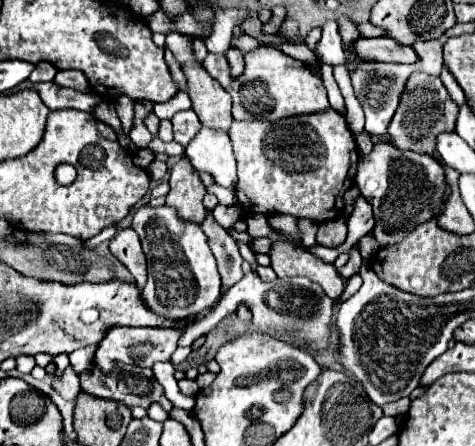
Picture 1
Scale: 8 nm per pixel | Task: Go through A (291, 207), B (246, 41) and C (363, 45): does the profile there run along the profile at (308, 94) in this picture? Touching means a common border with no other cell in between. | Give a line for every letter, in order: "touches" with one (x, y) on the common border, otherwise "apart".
A: touches (281, 118)
B: touches (252, 49)
C: apart

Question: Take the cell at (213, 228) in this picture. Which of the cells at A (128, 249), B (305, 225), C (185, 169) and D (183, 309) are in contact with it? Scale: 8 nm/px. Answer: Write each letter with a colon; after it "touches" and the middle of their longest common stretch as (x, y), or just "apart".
A: apart
B: apart
C: touches (204, 217)
D: touches (213, 255)

